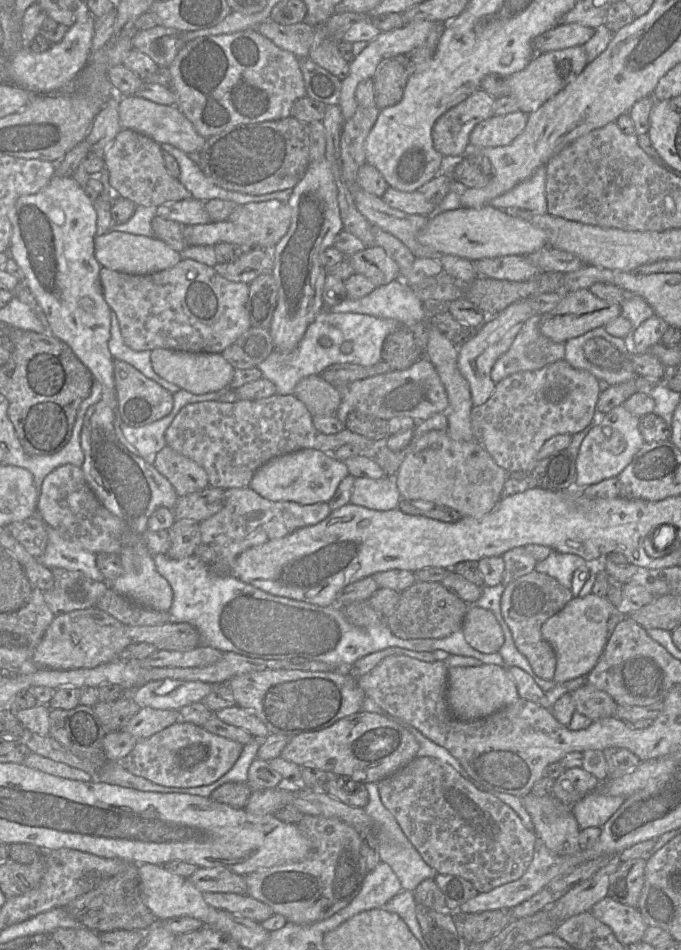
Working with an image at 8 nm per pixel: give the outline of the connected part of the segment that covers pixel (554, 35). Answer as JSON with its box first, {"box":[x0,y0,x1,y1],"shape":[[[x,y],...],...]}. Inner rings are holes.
{"box":[532,23,596,54],"shape":[[[558,23],[534,38],[532,46],[536,54],[583,46],[595,32],[596,29],[581,24]]]}

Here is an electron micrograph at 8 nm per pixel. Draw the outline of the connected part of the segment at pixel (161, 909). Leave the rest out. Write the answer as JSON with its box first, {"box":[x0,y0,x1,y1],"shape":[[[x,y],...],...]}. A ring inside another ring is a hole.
{"box":[139,863,219,927],"shape":[[[150,863],[140,864],[139,878],[143,901],[157,919],[190,916],[208,927],[212,927],[216,922],[219,910],[205,902],[203,893],[188,878],[174,874],[161,865]]]}

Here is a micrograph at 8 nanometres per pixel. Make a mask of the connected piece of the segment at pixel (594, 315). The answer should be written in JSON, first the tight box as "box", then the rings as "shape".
{"box":[540,288,621,343],"shape":[[[587,288],[568,292],[553,310],[544,314],[540,332],[553,342],[565,343],[567,340],[581,336],[590,330],[604,327],[608,322],[621,315],[621,309],[620,304],[610,304],[601,300]]]}

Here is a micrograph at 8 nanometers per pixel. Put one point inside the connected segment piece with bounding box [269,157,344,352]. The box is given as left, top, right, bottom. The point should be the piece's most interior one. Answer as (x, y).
(299, 274)

